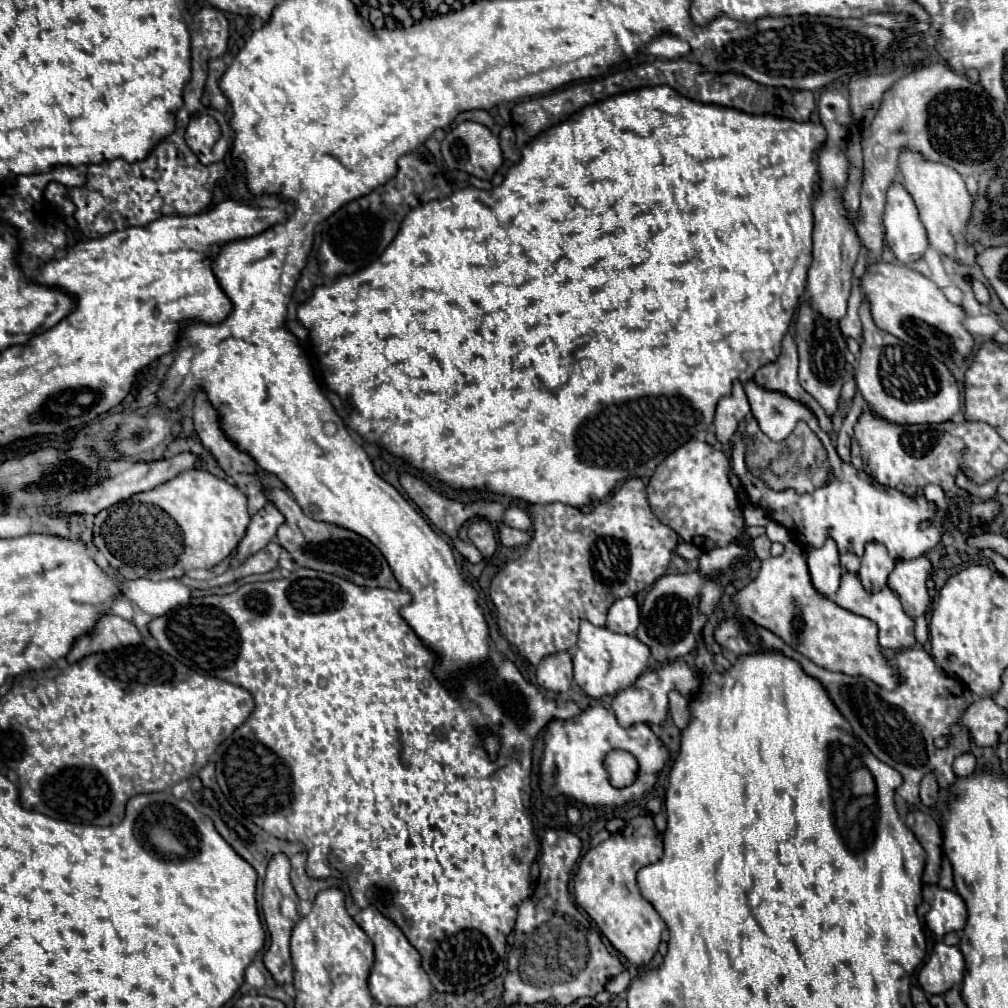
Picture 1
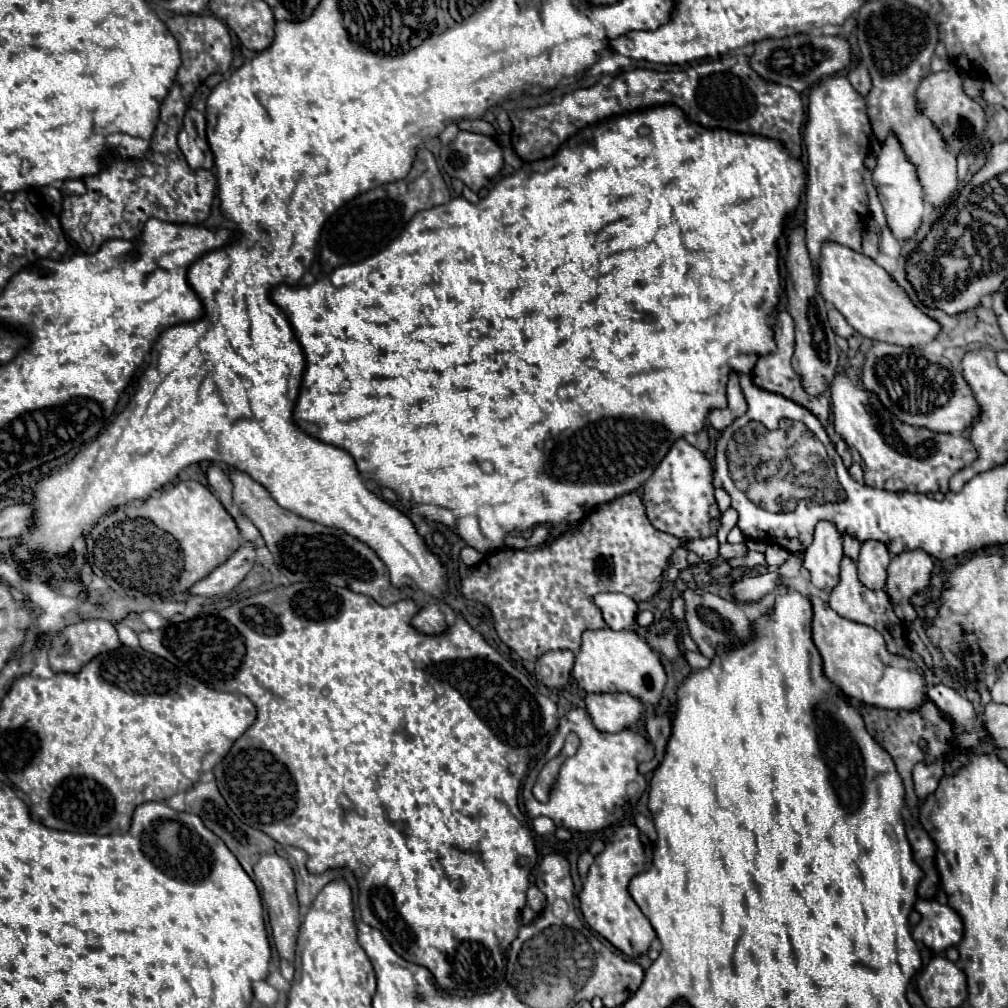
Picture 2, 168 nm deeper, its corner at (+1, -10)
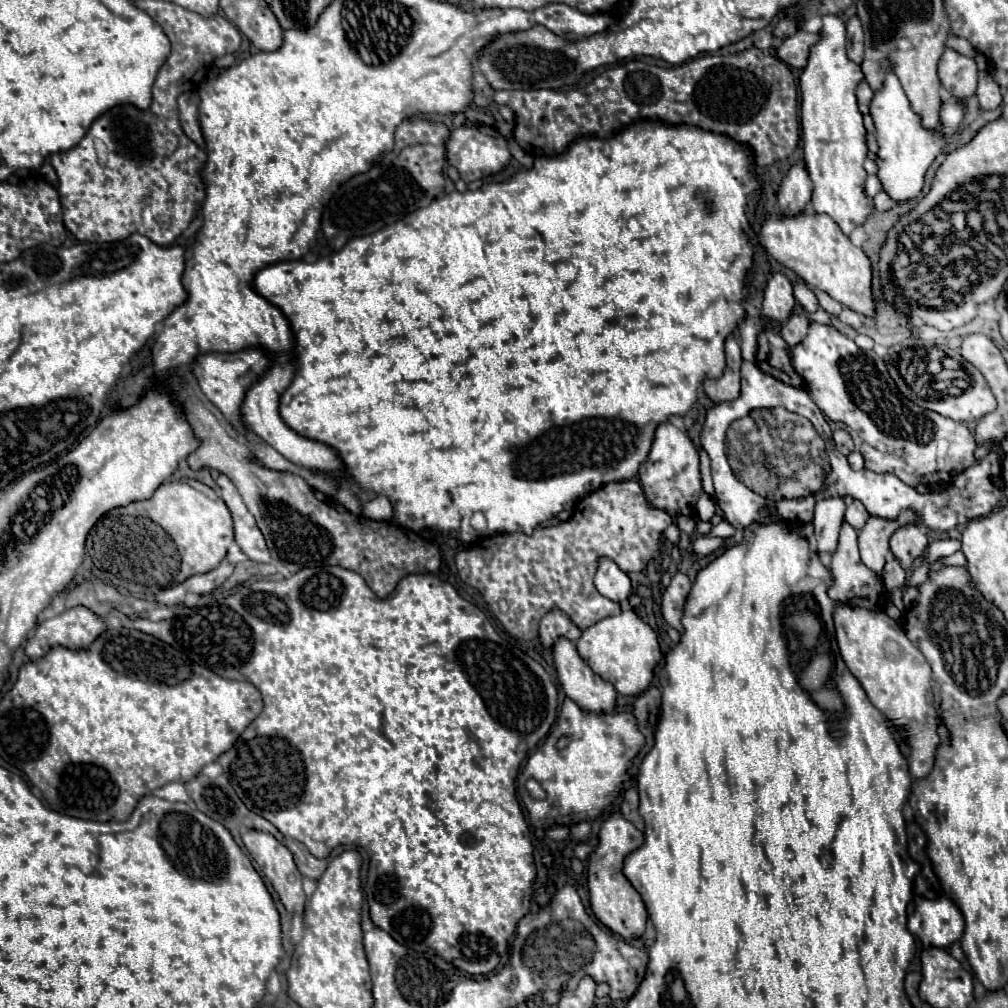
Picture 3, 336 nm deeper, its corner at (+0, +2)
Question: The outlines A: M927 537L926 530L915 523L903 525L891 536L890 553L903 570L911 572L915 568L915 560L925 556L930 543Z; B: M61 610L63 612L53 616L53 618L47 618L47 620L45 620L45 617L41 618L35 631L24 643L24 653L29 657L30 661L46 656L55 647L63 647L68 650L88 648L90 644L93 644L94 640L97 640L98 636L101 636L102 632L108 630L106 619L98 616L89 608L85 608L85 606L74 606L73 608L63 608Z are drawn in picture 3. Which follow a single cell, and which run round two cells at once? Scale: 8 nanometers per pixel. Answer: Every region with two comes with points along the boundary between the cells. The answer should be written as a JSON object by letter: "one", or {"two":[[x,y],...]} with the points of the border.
{"A":"one","B":"one"}

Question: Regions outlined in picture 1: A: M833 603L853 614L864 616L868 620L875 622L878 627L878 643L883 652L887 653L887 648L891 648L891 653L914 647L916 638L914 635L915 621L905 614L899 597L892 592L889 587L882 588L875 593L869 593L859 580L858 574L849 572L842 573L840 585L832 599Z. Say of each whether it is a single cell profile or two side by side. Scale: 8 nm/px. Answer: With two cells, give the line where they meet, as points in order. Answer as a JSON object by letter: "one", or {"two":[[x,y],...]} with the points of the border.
{"A":"one"}

